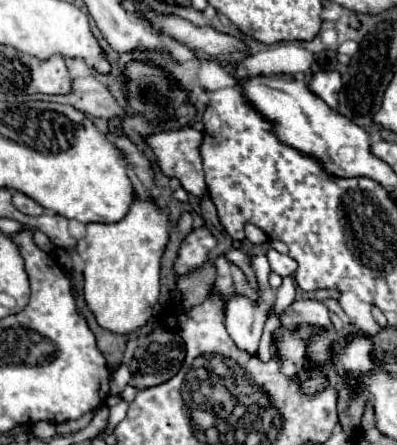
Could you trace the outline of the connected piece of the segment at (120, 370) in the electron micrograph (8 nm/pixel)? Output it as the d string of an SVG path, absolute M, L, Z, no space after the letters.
M121 363L121 365L111 373L111 391L113 391L113 393L121 393L123 387L127 385L129 377L131 377L131 373L129 373L127 363Z

